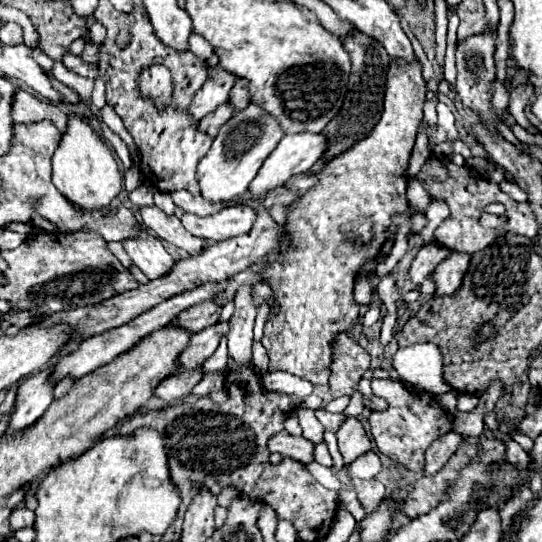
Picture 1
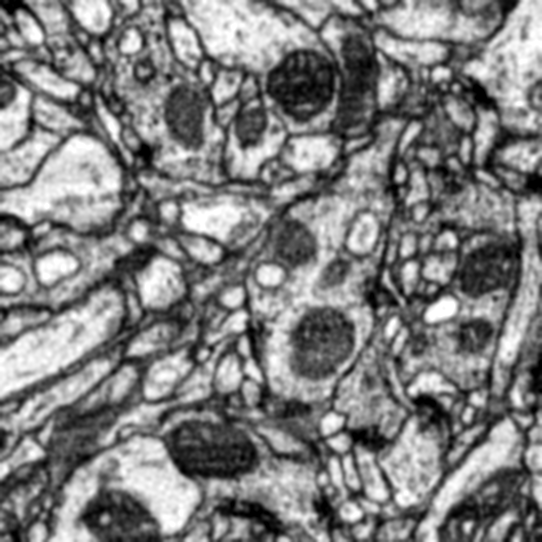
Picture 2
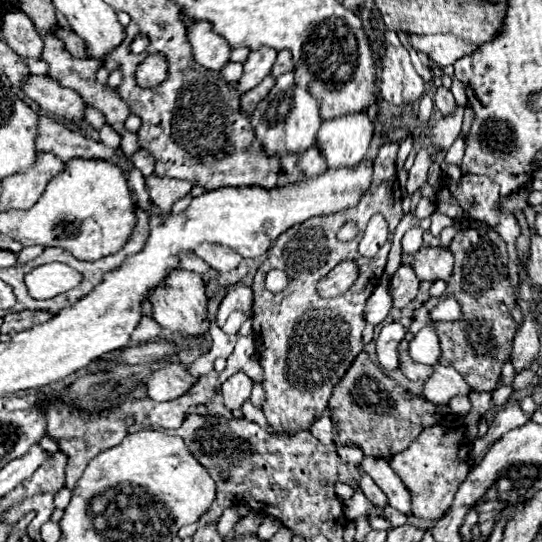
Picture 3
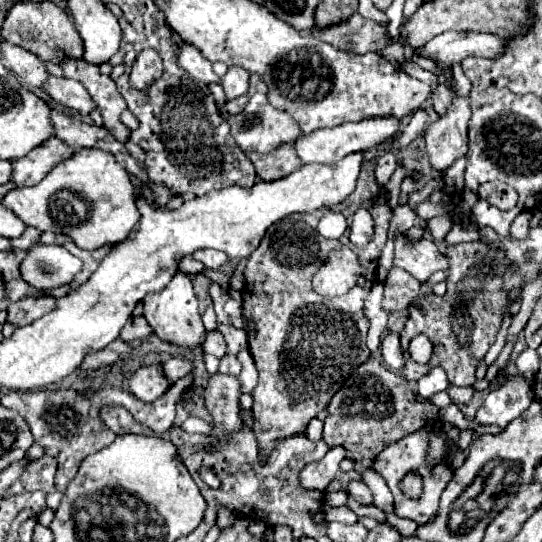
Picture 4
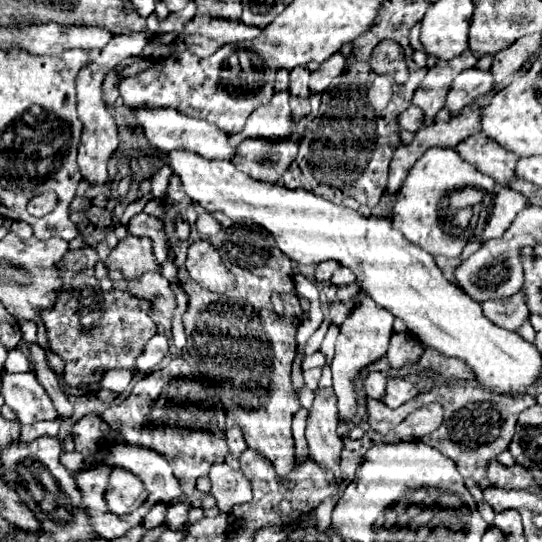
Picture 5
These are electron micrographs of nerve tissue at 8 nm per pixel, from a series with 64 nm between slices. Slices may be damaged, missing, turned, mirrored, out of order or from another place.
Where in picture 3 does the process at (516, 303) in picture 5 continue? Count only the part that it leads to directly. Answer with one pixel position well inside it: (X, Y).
(22, 321)

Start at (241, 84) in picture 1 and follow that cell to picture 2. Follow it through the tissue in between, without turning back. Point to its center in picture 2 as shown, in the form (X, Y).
(250, 89)

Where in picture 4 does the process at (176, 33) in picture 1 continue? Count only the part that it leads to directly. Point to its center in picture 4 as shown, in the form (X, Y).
(196, 65)

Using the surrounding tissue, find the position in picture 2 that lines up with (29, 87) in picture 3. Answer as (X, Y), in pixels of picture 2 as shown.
(34, 77)

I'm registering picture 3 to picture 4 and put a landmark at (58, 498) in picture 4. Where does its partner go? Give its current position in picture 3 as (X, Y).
(68, 496)

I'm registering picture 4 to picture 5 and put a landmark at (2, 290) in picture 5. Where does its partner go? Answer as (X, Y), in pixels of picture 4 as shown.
(541, 287)

